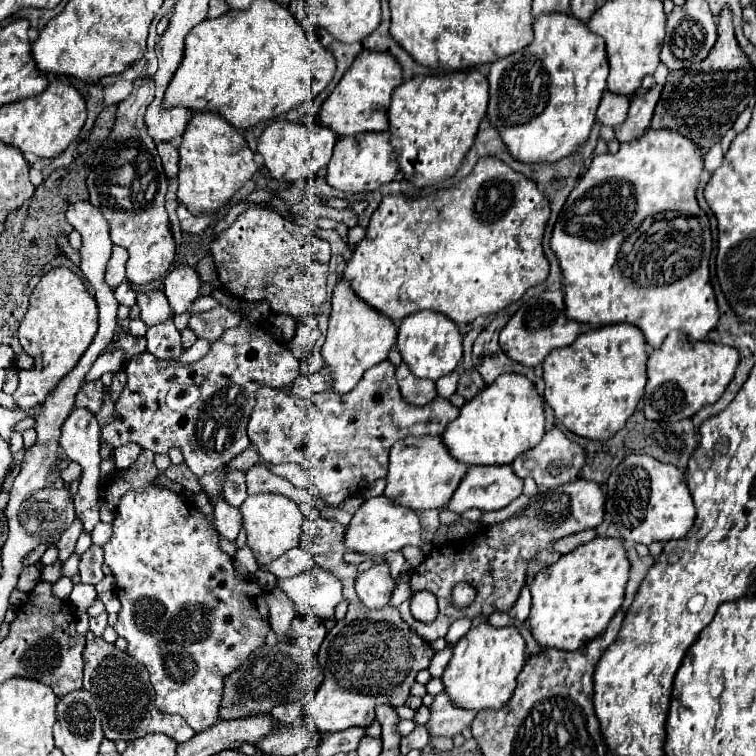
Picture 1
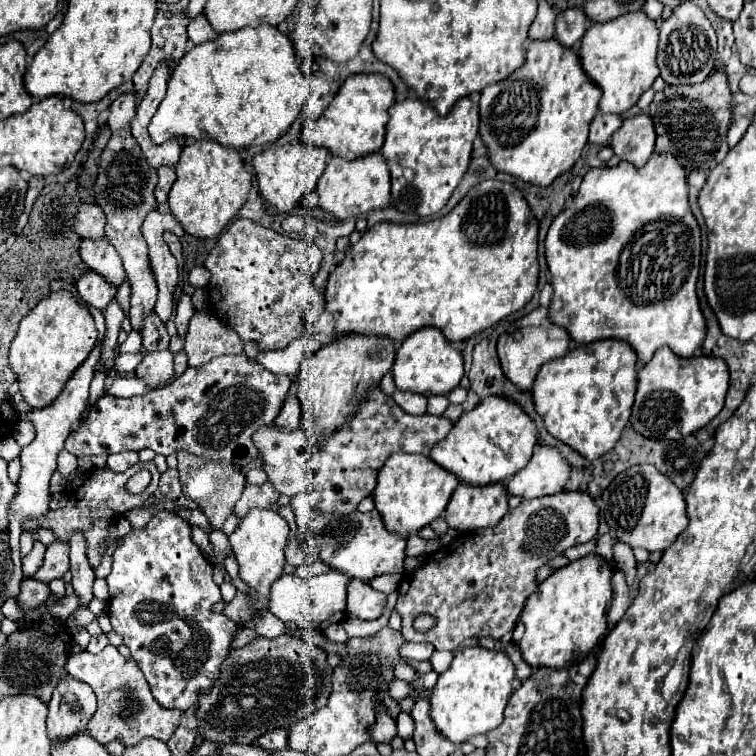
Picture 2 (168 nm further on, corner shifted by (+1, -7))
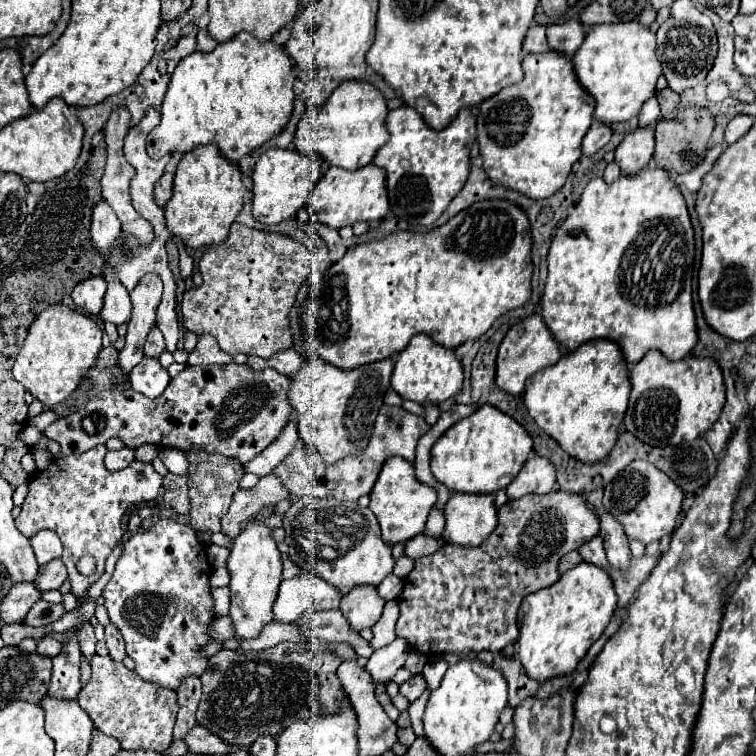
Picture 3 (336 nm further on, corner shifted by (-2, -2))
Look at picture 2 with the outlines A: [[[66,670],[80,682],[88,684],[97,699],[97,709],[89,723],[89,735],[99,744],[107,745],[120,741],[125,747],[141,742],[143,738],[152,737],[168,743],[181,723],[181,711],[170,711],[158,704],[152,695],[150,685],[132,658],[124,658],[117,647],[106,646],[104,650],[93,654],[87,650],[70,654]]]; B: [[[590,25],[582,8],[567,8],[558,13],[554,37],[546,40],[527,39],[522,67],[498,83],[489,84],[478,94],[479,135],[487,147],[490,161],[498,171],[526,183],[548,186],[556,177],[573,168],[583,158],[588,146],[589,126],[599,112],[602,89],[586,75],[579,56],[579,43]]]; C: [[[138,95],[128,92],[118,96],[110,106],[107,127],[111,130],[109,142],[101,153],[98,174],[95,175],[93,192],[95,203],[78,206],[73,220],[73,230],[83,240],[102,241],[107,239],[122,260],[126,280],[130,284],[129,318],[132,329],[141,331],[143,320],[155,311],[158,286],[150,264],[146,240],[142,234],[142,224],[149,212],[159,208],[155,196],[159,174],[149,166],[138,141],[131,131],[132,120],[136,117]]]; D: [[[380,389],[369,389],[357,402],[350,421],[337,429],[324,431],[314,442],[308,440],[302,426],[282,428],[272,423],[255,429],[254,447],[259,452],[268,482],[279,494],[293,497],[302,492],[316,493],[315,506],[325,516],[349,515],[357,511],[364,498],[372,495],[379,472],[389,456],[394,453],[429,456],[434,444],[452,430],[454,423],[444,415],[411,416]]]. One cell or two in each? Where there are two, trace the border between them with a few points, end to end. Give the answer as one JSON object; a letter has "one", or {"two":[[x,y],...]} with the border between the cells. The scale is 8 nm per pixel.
{"A":"one","B":{"two":[[555,36],[563,45],[577,49]]},"C":{"two":[[95,203],[104,214],[105,238]]},"D":"one"}

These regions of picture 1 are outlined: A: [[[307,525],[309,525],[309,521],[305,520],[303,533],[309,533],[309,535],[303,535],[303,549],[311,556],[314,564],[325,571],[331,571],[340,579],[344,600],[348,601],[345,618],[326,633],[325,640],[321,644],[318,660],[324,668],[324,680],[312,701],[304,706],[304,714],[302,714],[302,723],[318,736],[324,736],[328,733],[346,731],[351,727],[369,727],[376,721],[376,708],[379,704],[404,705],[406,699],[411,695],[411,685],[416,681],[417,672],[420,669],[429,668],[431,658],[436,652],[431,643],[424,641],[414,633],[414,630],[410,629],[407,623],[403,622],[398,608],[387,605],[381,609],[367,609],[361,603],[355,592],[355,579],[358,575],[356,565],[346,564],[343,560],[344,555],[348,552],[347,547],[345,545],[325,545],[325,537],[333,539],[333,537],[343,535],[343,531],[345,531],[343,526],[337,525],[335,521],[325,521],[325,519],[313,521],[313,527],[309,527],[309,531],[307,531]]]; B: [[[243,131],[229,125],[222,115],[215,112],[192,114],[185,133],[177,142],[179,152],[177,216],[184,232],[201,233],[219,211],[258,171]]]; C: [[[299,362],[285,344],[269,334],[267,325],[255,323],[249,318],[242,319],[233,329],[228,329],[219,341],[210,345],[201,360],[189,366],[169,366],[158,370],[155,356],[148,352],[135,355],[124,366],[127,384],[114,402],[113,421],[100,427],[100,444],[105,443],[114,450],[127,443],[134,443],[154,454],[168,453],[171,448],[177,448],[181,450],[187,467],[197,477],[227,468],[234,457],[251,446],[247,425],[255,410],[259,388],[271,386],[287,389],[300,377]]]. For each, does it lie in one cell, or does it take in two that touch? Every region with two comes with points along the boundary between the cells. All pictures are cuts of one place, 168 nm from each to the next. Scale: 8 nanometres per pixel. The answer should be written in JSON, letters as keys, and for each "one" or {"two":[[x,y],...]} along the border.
{"A":"one","B":{"two":[[179,204],[182,203],[195,215],[216,214]]},"C":"one"}

